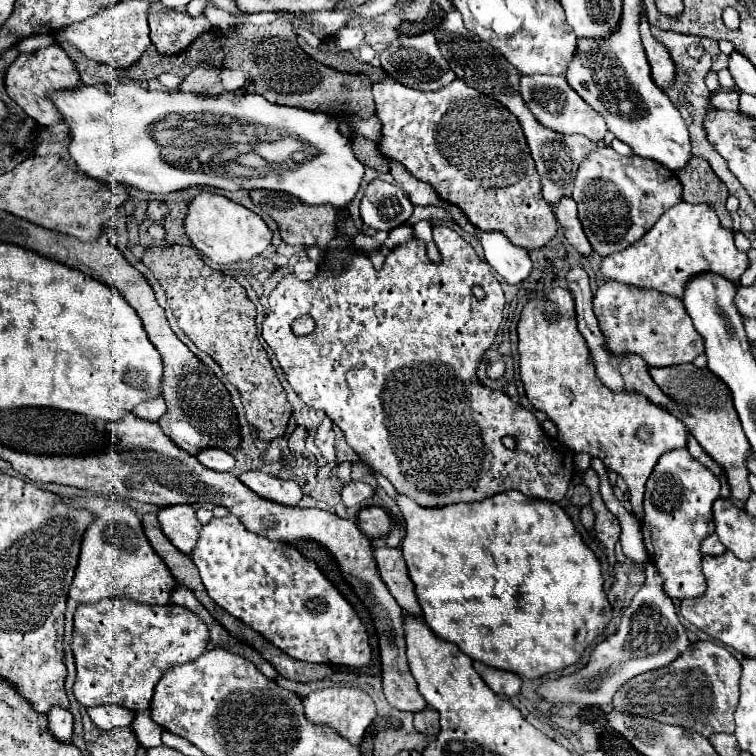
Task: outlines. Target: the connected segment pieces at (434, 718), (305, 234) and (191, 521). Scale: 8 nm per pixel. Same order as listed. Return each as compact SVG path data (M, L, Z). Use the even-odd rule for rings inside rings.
M433 708L415 714L415 728L425 736L435 738L439 734L439 714Z
M251 190L249 192L251 200L255 206L259 206L263 212L267 212L279 226L281 238L285 244L293 246L317 246L321 250L327 248L327 244L335 238L335 224L337 224L337 212L335 208L323 204L323 206L309 206L303 204L299 198L285 194L285 192L275 192L275 190Z
M177 504L161 508L157 518L163 534L173 542L173 546L177 546L183 554L191 554L201 528L193 506Z

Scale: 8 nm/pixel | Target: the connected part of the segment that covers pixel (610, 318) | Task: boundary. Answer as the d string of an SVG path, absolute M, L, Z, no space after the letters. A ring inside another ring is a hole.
M605 280L595 292L593 310L599 318L607 348L613 354L637 354L649 366L687 364L703 354L703 338L695 332L695 326L691 324L683 302L675 296L647 288L635 288L631 284L621 284L615 280Z

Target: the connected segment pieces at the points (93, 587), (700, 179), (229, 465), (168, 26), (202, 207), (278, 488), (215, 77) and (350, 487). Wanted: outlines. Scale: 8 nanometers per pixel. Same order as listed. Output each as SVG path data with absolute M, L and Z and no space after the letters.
M91 498L89 510L97 514L97 518L83 536L79 564L69 596L79 604L99 602L111 596L131 598L143 604L167 604L175 578L145 538L139 516L123 502L107 498Z
M693 156L681 170L675 172L681 186L683 186L683 200L691 204L709 204L721 224L731 230L733 220L725 210L725 200L729 196L725 184L715 176L713 168L707 164L705 158Z
M203 448L203 450L199 450L197 460L203 466L207 466L211 470L217 470L217 472L229 472L229 470L233 470L233 466L237 462L233 454L221 450L221 448Z
M161 2L151 4L149 26L151 26L151 42L163 56L181 54L201 34L211 30L211 22L205 16L193 18L187 12L165 8Z
M199 192L191 200L183 218L183 230L189 236L193 248L219 266L237 260L251 260L271 244L271 230L255 212L213 192Z
M243 472L239 476L239 480L251 488L255 494L259 494L261 498L273 500L277 504L285 504L285 506L297 506L303 492L301 486L293 480L283 480L277 476L271 476L267 472Z
M219 70L211 72L191 72L179 86L179 92L193 92L193 94L207 94L207 96L219 96L223 94Z
M351 482L341 490L341 500L345 506L357 506L365 500L371 500L373 496L375 496L375 490L365 482Z

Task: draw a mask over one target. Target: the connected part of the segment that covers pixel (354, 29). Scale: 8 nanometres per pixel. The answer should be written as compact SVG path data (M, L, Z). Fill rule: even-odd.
M347 26L337 34L337 44L343 50L353 50L357 48L365 38L365 32L359 26Z

